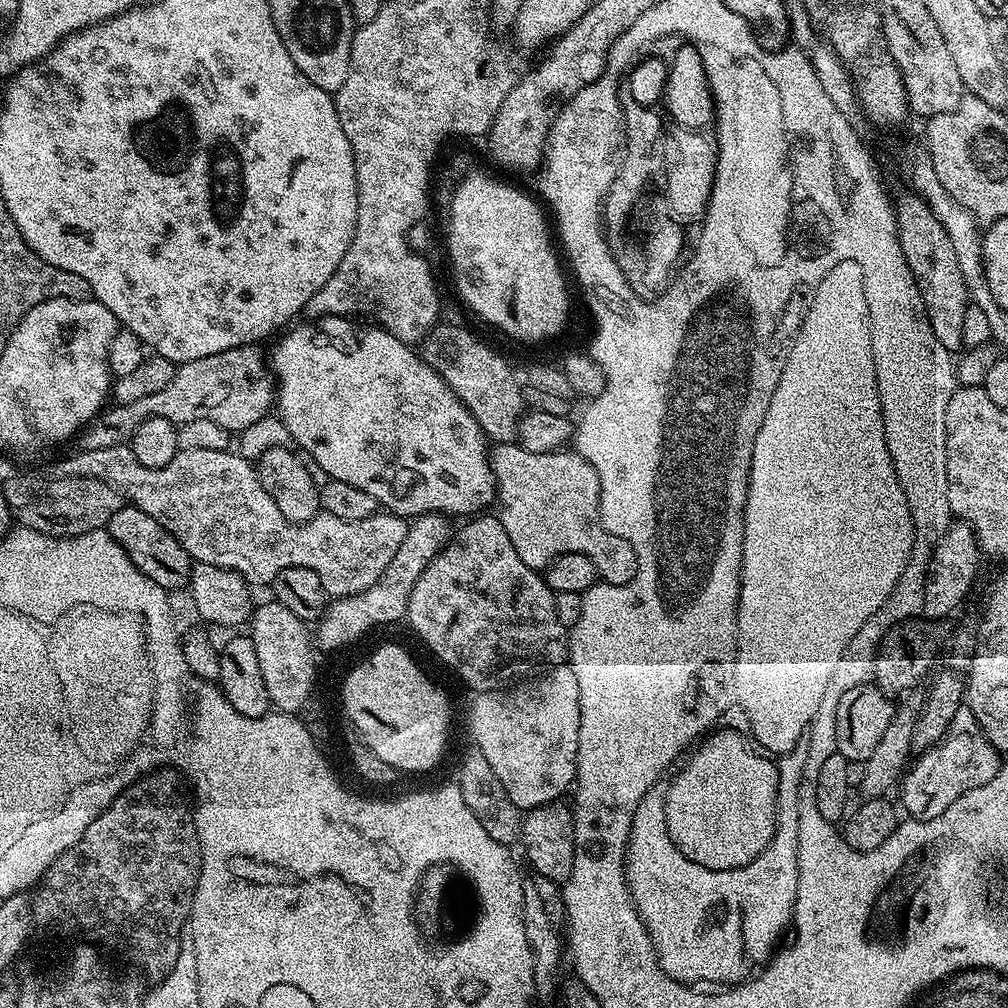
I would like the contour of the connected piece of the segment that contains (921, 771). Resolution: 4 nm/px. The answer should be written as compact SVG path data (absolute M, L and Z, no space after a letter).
M966 706L954 714L954 722L950 722L950 730L946 730L940 743L921 751L919 755L911 761L898 788L907 815L914 820L938 818L938 814L962 798L962 794L990 782L990 778L998 774L1002 763L1001 753L984 736L974 714Z

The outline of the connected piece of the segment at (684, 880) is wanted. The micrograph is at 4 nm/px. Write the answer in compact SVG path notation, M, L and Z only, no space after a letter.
M794 770L789 776L784 774L779 777L776 794L776 829L773 832L772 841L748 865L730 870L706 869L704 866L692 862L690 858L686 858L685 854L682 854L682 851L678 850L678 846L674 844L670 838L670 834L667 832L666 822L664 821L666 818L668 786L669 781L664 778L658 782L654 782L654 786L650 786L650 790L646 790L642 802L638 802L638 810L634 810L632 829L630 830L630 838L628 839L628 849L624 855L624 873L628 879L628 893L632 895L632 905L636 907L640 921L643 922L646 930L650 934L652 944L656 948L656 957L666 975L674 978L678 982L693 986L728 986L736 978L732 976L738 975L740 967L744 964L744 948L748 951L750 959L760 960L759 962L767 961L777 951L778 945L781 943L781 941L779 942L780 935L786 930L789 931L792 922L794 902L798 894L798 802L800 801L800 772Z

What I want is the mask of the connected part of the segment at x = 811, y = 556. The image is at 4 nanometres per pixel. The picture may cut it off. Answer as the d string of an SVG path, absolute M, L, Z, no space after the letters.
M843 260L825 271L822 282L818 282L814 298L808 302L808 313L804 315L800 332L786 358L786 366L782 366L782 378L778 378L778 386L774 386L766 418L762 418L762 430L758 430L758 438L754 438L754 450L748 471L740 567L740 601L736 604L735 703L739 711L746 714L750 736L765 748L760 747L765 753L791 754L794 746L805 739L806 729L811 725L814 714L818 714L818 706L822 706L822 694L826 694L826 686L830 686L830 678L834 678L834 670L838 670L838 662L842 662L842 654L846 654L846 646L850 646L854 634L858 634L858 630L866 626L868 619L878 614L886 598L890 598L890 590L898 586L898 578L902 578L902 570L908 565L915 541L916 531L910 506L898 482L890 450L886 446L878 378L874 370L870 306L866 306L862 270L857 260Z

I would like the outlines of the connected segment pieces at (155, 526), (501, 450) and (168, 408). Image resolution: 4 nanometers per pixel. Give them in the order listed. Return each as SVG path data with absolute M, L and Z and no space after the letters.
M125 506L118 510L118 514L114 514L114 518L110 518L106 531L116 539L118 546L122 546L130 562L134 562L134 566L138 566L138 570L146 574L146 578L169 590L183 589L187 585L194 561L182 542L178 542L178 538L174 538L174 534L170 534L166 526L162 526L162 522L154 522L150 514Z
M513 442L496 444L488 453L488 462L496 479L494 504L500 507L502 530L506 530L514 551L526 566L543 570L562 554L586 554L603 583L625 584L634 578L638 570L634 546L626 538L610 534L600 521L598 474L579 452L530 454L530 450Z
M247 344L241 348L222 350L222 354L210 354L210 358L194 358L190 362L179 365L174 378L170 378L170 383L164 389L158 390L158 394L138 398L138 402L113 403L105 407L104 411L99 416L95 416L79 433L79 447L83 450L102 450L102 446L128 444L142 421L155 416L166 418L177 426L186 422L194 422L198 418L206 418L209 422L218 422L218 426L225 428L229 434L242 434L248 426L254 425L254 422L269 415L274 408L274 380L270 375L265 353L263 356L260 350L259 347Z

